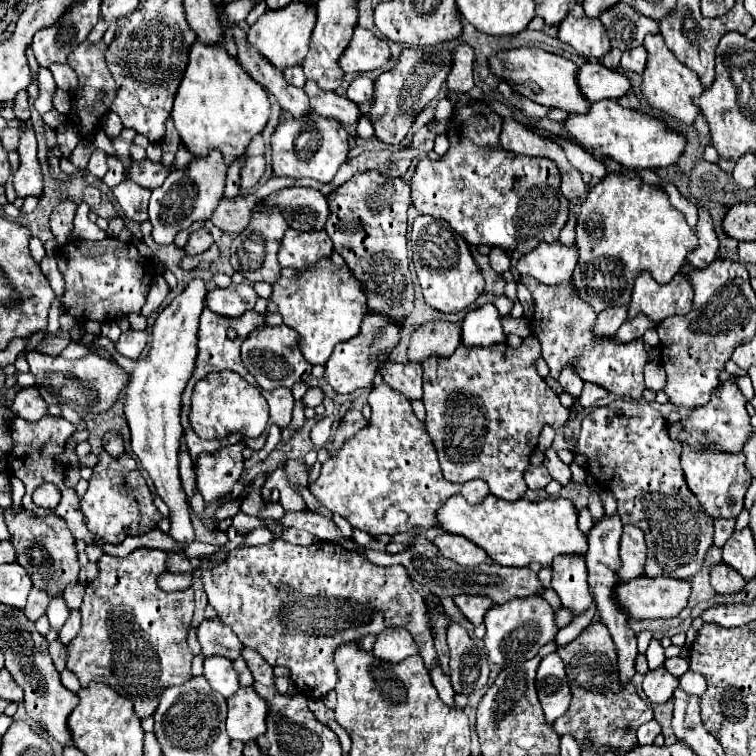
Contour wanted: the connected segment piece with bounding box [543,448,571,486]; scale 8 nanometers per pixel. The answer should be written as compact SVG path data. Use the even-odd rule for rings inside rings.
M549 448L545 452L545 462L543 464L549 470L551 478L557 480L561 486L567 486L571 482L571 470L569 470L569 466L559 460L559 456L557 456L557 452L553 448Z

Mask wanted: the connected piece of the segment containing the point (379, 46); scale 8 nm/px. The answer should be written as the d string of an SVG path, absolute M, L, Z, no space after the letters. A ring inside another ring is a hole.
M357 26L353 32L353 38L351 38L351 44L343 52L339 64L341 64L343 72L361 74L361 72L369 72L369 70L377 70L377 68L385 66L389 62L389 58L391 58L391 50L389 50L387 42L377 38L369 30Z

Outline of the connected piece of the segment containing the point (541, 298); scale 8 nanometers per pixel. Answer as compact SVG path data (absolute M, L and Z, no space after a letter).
M521 276L521 280L535 298L535 314L531 320L531 332L541 342L541 348L543 348L541 356L551 370L551 378L559 378L561 366L575 360L577 372L585 382L593 382L615 396L627 396L627 398L639 400L645 390L643 366L647 362L643 340L637 338L629 344L617 344L613 342L613 338L597 340L591 334L597 314L593 312L593 308L589 308L589 304L585 304L583 300L571 294L573 292L571 282L545 286L529 276Z

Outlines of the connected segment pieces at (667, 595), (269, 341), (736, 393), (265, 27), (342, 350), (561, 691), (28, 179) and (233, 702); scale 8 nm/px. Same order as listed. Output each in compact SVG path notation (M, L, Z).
M637 578L629 582L617 582L613 596L621 610L633 618L633 620L645 620L645 618L673 618L677 616L685 606L687 598L691 594L691 586L687 580L675 580L675 578Z
M285 324L253 330L241 344L241 360L263 390L275 390L281 386L291 388L297 382L305 382L305 378L311 374L309 362L305 362L305 358L301 358L301 350L297 350L295 330L289 330Z
M721 382L721 386L713 392L713 398L705 406L697 406L691 414L681 422L669 426L669 436L677 442L685 442L691 450L707 450L707 452L727 452L737 454L743 450L745 442L753 434L749 414L747 414L747 398L737 388L735 382Z
M291 2L285 6L285 10L267 10L257 24L253 24L245 36L247 44L257 48L257 52L269 60L277 70L285 70L291 66L299 66L305 60L305 54L309 50L309 38L313 32L315 22L315 6L305 6L303 2Z
M367 310L361 322L361 332L355 338L341 342L333 348L333 354L325 364L325 380L337 394L351 394L357 388L367 388L371 384L369 380L373 380L379 368L379 356L391 354L399 346L399 340L401 340L401 324L397 320L387 318L381 312Z
M557 652L545 656L537 670L537 694L545 718L555 720L563 716L571 702L571 690L565 678L565 664Z
M27 122L27 128L21 130L17 154L19 154L19 168L13 174L13 186L17 196L19 198L41 196L43 176L41 176L41 164L37 160L35 128L31 122Z
M251 686L239 688L227 700L227 734L241 742L257 740L257 736L265 734L267 712L265 700Z

